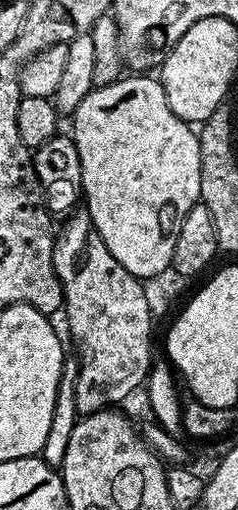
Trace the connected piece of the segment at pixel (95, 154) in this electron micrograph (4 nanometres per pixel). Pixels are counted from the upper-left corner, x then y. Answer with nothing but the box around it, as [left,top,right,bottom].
[72,75,200,279]

